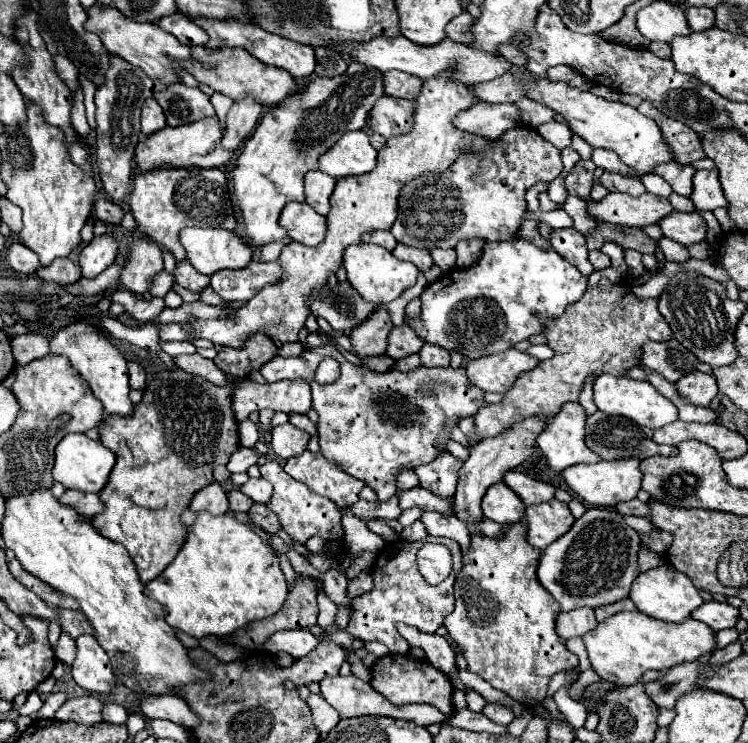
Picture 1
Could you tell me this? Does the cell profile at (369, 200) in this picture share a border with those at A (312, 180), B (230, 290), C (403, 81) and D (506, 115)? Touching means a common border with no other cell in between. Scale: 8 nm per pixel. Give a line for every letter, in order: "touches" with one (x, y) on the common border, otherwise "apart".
A: touches (330, 197)
B: touches (269, 283)
C: touches (420, 90)
D: touches (468, 131)

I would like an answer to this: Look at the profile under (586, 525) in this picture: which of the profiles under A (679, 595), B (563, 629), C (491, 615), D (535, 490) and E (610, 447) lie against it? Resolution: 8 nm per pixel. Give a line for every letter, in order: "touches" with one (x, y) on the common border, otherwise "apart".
A: touches (632, 583)
B: touches (577, 608)
C: touches (542, 584)
D: apart
E: apart

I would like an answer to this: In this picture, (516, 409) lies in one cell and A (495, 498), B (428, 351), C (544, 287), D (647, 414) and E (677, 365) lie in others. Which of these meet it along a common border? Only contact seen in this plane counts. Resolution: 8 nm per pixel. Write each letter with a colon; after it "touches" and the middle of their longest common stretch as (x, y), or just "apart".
A: apart
B: apart
C: touches (564, 311)
D: touches (609, 373)
E: touches (653, 341)

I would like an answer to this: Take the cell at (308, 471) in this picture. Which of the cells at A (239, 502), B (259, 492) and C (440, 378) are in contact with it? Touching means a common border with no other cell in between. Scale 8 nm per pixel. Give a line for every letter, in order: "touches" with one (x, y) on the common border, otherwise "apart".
A: apart
B: apart
C: touches (350, 475)

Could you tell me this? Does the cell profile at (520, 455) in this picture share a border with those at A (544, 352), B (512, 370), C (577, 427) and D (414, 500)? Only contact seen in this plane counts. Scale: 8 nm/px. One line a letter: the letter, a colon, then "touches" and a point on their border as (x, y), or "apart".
A: apart
B: apart
C: touches (539, 432)
D: touches (453, 505)

